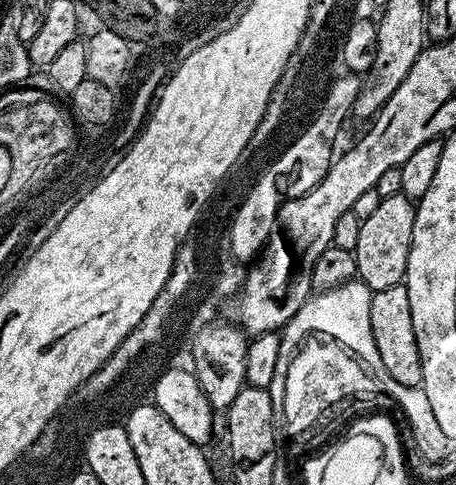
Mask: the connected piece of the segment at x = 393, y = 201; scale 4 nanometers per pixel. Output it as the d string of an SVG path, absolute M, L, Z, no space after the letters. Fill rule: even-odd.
M399 191L393 196L381 196L370 218L360 221L358 246L355 250L356 274L371 292L387 290L389 286L401 283L407 277L415 217L416 204Z

